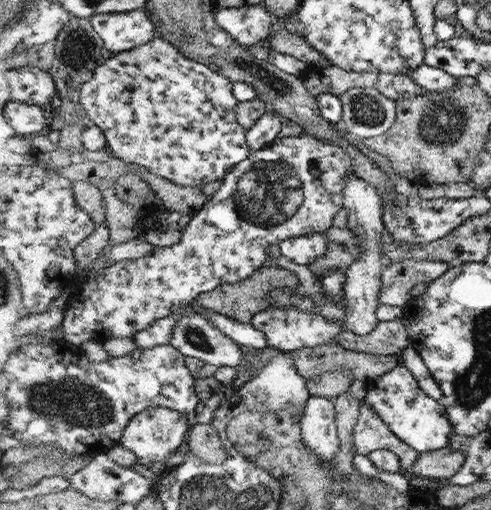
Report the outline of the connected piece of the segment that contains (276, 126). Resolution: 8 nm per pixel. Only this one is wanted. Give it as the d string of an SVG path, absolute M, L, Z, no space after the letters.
M271 111L263 114L257 123L248 129L247 142L251 151L267 148L286 132L286 123L278 114Z

